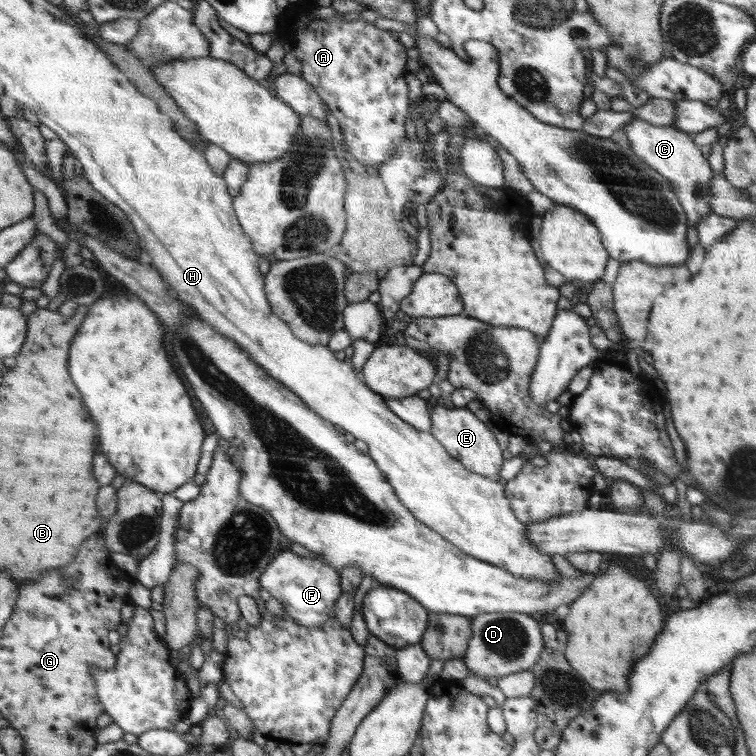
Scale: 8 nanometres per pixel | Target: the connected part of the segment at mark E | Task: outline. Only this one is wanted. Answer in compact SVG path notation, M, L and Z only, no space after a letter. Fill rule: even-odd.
M438 404L431 408L431 411L432 428L429 433L445 446L449 454L458 459L458 462L461 462L468 470L498 480L500 468L502 468L502 450L500 450L492 430L488 430L486 424L482 420L478 420L466 408L446 408L445 405Z

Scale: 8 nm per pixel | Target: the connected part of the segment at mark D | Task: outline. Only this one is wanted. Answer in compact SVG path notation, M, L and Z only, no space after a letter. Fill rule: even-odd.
M492 612L471 619L473 637L465 653L465 665L476 678L486 681L489 676L502 678L529 670L540 659L545 643L541 627L532 616L520 612Z

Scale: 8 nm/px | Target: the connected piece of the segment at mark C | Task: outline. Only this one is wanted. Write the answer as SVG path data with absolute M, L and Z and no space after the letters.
M634 118L624 126L626 138L628 138L629 148L638 154L638 158L656 170L660 175L664 175L669 180L674 194L680 199L682 207L685 207L688 216L688 244L694 248L698 244L696 236L696 225L709 216L711 210L711 178L713 170L708 166L706 158L698 150L698 146L692 142L692 136L678 130L676 127L654 126L640 118Z

